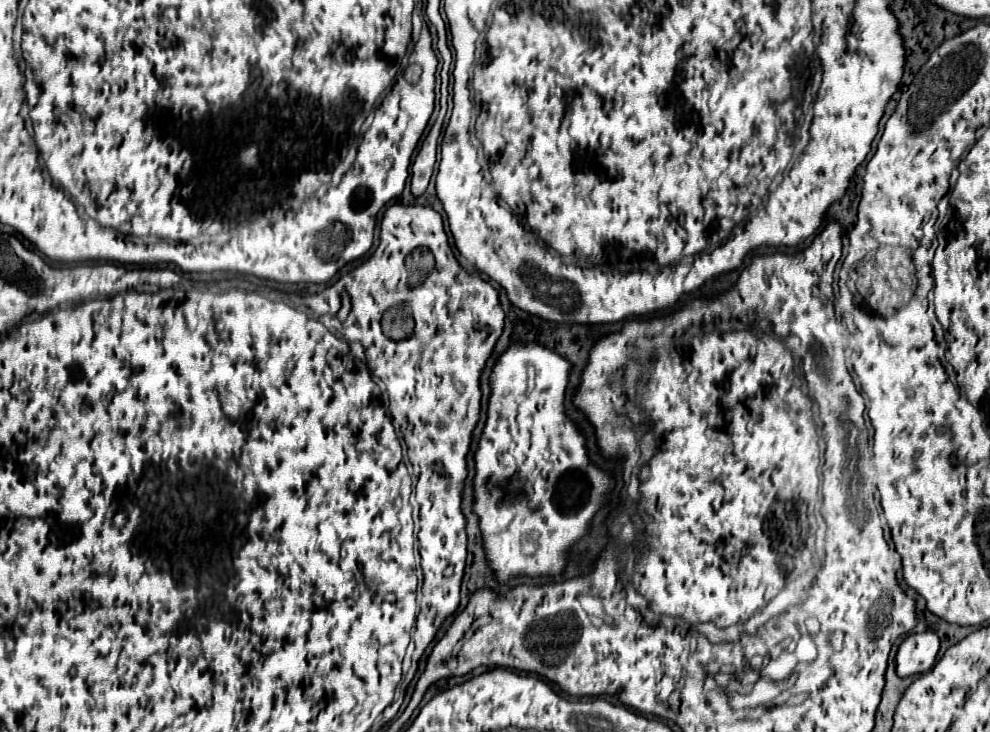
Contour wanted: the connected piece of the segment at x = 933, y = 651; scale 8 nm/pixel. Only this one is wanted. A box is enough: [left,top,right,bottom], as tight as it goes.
[896,633,940,677]

